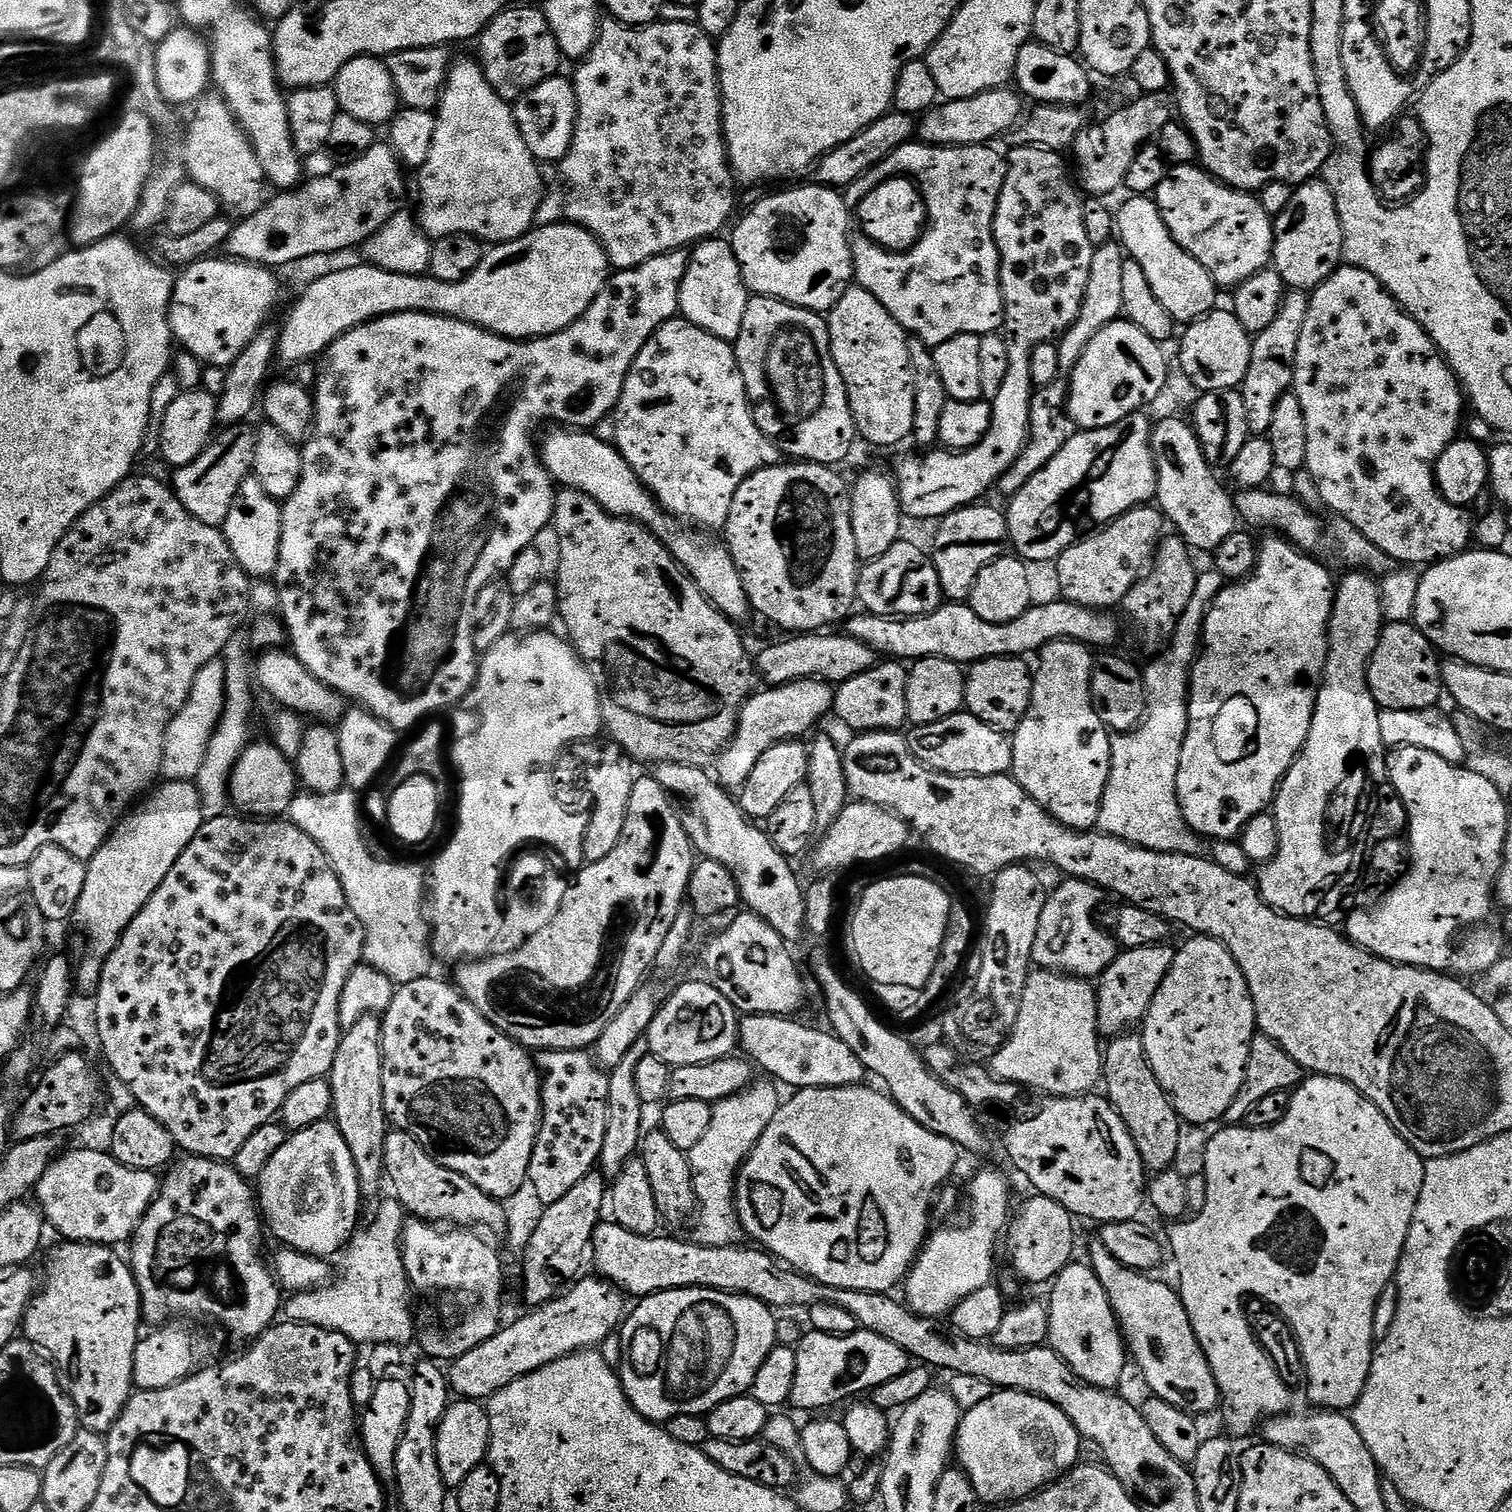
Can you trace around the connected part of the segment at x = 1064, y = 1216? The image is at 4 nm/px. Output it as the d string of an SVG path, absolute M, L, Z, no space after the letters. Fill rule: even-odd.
M1032 1194L1032 1197L1029 1198L1028 1201L1025 1202L1024 1205L1020 1208L1020 1213L1013 1215L1010 1220L1010 1227L1007 1229L1006 1232L1006 1240L1008 1236L1008 1248L1010 1251L1012 1251L1012 1268L1011 1271L1013 1273L1018 1272L1024 1279L1030 1281L1030 1282L1046 1282L1049 1283L1050 1281L1053 1281L1055 1279L1055 1276L1057 1273L1061 1271L1067 1265L1068 1263L1071 1263L1071 1260L1073 1259L1073 1252L1074 1252L1074 1246L1076 1244L1076 1228L1074 1225L1074 1217L1072 1213L1066 1211L1065 1208L1062 1207L1061 1204L1058 1202L1054 1202L1050 1198L1046 1198L1045 1196L1041 1196L1039 1194Z

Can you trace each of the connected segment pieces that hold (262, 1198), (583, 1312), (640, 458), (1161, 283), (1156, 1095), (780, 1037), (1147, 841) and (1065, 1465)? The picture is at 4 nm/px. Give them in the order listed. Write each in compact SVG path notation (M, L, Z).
M332 1122L315 1124L303 1128L301 1132L292 1132L282 1150L278 1150L274 1158L270 1158L258 1177L258 1207L266 1221L267 1231L271 1235L273 1232L280 1239L281 1245L307 1256L332 1258L335 1252L343 1253L361 1223L360 1203L360 1183L354 1158L350 1158L350 1146L346 1146L346 1138L342 1138Z
M581 1278L567 1289L563 1294L556 1297L549 1304L529 1311L529 1316L524 1316L521 1320L516 1320L513 1324L505 1323L499 1332L494 1334L482 1346L474 1346L466 1354L462 1354L451 1365L450 1368L450 1388L457 1397L465 1400L475 1400L477 1402L487 1401L498 1390L510 1386L518 1378L546 1366L563 1356L572 1356L575 1352L595 1349L608 1335L615 1333L623 1325L626 1319L626 1307L624 1308L625 1293L621 1292L615 1284L609 1284L603 1278L587 1280Z
M683 318L667 320L648 339L646 346L642 346L628 372L614 419L616 449L656 497L661 508L704 530L723 529L738 486L760 468L772 468L782 460L776 441L762 434L754 422L735 347Z
M1132 194L1127 198L1129 200L1121 206L1120 212L1118 208L1115 213L1119 243L1125 253L1134 262L1138 262L1138 266L1142 266L1142 271L1150 281L1150 287L1158 297L1158 302L1166 306L1166 314L1174 317L1177 325L1180 326L1187 326L1193 320L1200 320L1207 316L1217 307L1218 286L1212 280L1206 266L1202 266L1202 262L1195 260L1170 234L1151 195Z
M1125 1034L1109 1039L1102 1055L1104 1057L1102 1076L1106 1084L1108 1080L1106 1098L1126 1122L1142 1154L1145 1169L1152 1174L1169 1171L1174 1162L1174 1153L1178 1149L1178 1130L1182 1121L1174 1110L1166 1090L1162 1090L1158 1078L1154 1078L1154 1070L1146 1058L1143 1035Z
M745 1015L738 1024L738 1044L743 1055L750 1058L757 1069L769 1072L773 1081L781 1085L789 1084L792 1090L802 1088L850 1088L861 1083L866 1076L862 1062L858 1062L858 1054L846 1046L831 1031L823 1032L820 1028L811 1028L808 1024L799 1024L799 1019L786 1016L750 1016Z
M1215 570L1201 571L1197 575L1194 582L1194 594L1178 622L1176 633L1172 635L1171 644L1155 658L1149 659L1152 661L1149 662L1148 668L1143 669L1146 715L1141 720L1139 728L1112 736L1110 778L1106 782L1098 825L1099 831L1107 836L1122 838L1134 846L1142 846L1155 852L1181 852L1187 856L1201 855L1201 837L1197 836L1184 821L1176 793L1176 783L1178 782L1178 762L1182 758L1182 742L1186 738L1188 729L1188 686L1192 678L1192 666L1202 647L1204 619L1208 613L1208 607L1225 586L1224 576Z
M996 1390L991 1394L993 1396L978 1401L969 1412L967 1409L961 1415L960 1428L956 1432L954 1456L955 1459L960 1459L957 1460L959 1467L963 1468L970 1478L981 1502L985 1505L999 1506L1033 1496L1041 1488L1053 1484L1055 1480L1072 1471L1081 1459L1082 1437L1080 1431L1070 1422L1068 1415L1049 1400L1029 1392Z

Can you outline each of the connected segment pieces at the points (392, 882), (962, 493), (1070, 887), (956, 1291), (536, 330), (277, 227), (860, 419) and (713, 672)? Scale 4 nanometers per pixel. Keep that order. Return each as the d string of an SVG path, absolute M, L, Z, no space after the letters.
M345 786L339 792L329 796L315 794L298 794L292 799L290 819L330 858L338 878L342 882L342 890L350 902L350 910L358 914L358 922L364 927L363 959L391 978L397 986L406 982L414 982L418 978L429 975L433 971L434 957L430 947L430 920L426 915L426 872L416 864L395 864L392 860L379 860L368 849L364 836L360 833L360 804L356 801L357 793Z
M1012 148L1009 153L1006 156L1006 182L1002 186L994 218L994 238L1000 251L1000 285L1004 295L1002 335L1006 342L1006 351L1010 353L1010 367L998 394L990 402L992 425L982 442L963 450L928 450L925 451L928 452L925 456L908 456L897 462L896 472L894 471L896 493L900 499L901 513L907 519L909 516L912 520L939 521L959 508L977 503L981 498L987 497L984 495L991 488L993 491L999 485L1006 470L1010 470L1010 466L1014 466L1014 462L1022 454L1032 430L1030 406L1034 385L1030 378L1030 358L1038 346L1055 341L1066 331L1080 317L1082 310L1094 245L1086 234L1081 189L1074 183L1069 165L1068 168L1064 165L1065 157L1061 153L1045 148Z
M1085 880L1063 881L1044 903L1042 918L1038 918L1038 934L1034 938L1032 963L1040 970L1055 970L1066 976L1079 976L1091 981L1099 978L1118 955L1118 945L1111 931L1096 925L1096 907L1100 904L1101 889Z
M980 1172L973 1178L968 1192L966 1188L966 1204L972 1207L972 1220L957 1228L940 1228L937 1232L935 1229L921 1248L902 1285L902 1291L908 1295L906 1303L913 1312L919 1316L947 1317L956 1304L974 1294L974 1290L993 1283L992 1271L996 1268L995 1240L999 1236L1001 1239L1009 1223L1008 1203L1011 1200L1012 1192L1002 1173Z
M571 222L533 227L522 238L485 251L482 262L462 282L438 282L430 274L394 274L359 262L328 272L304 288L278 332L279 363L295 366L315 361L342 334L367 320L399 312L449 316L511 340L537 340L580 320L607 284L610 265L596 236Z
M377 142L370 150L366 150L366 154L362 154L362 158L349 160L336 167L340 168L334 169L333 172L326 173L325 176L318 177L317 180L310 181L309 184L304 182L293 190L284 190L279 194L273 195L268 203L262 206L262 210L258 210L258 214L243 217L243 219L233 227L232 233L230 234L226 245L227 255L233 260L242 260L245 264L260 264L264 268L281 270L280 268L286 267L287 264L292 264L295 260L304 260L307 256L324 256L327 252L344 252L347 248L359 249L393 214L395 214L395 212L401 211L403 204L400 203L403 202L404 191L408 188L407 182L404 181L406 169L404 165L400 163L400 156L393 150L391 143Z
M859 286L848 287L826 319L832 360L844 379L859 439L880 448L907 441L914 426L914 378L908 333L874 294Z
M560 490L556 494L556 513L552 515L551 527L556 528L556 544L560 547L560 561L556 564L556 576L554 575L556 596L560 600L558 616L562 624L564 620L565 630L563 631L572 647L580 655L581 660L591 667L600 695L600 719L606 732L609 732L616 739L613 741L641 765L689 764L699 768L711 765L714 758L719 757L731 742L733 734L736 733L736 720L740 716L740 707L754 691L754 685L752 685L754 660L751 655L748 657L748 648L744 645L739 630L736 629L739 627L727 616L723 616L705 598L691 576L668 553L668 547L650 529L637 524L635 520L612 516L586 494Z

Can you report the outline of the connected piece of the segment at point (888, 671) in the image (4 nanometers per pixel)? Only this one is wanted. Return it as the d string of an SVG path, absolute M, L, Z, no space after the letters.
M880 662L876 667L850 678L834 692L834 716L853 733L895 732L908 724L906 682L908 668L900 662Z

